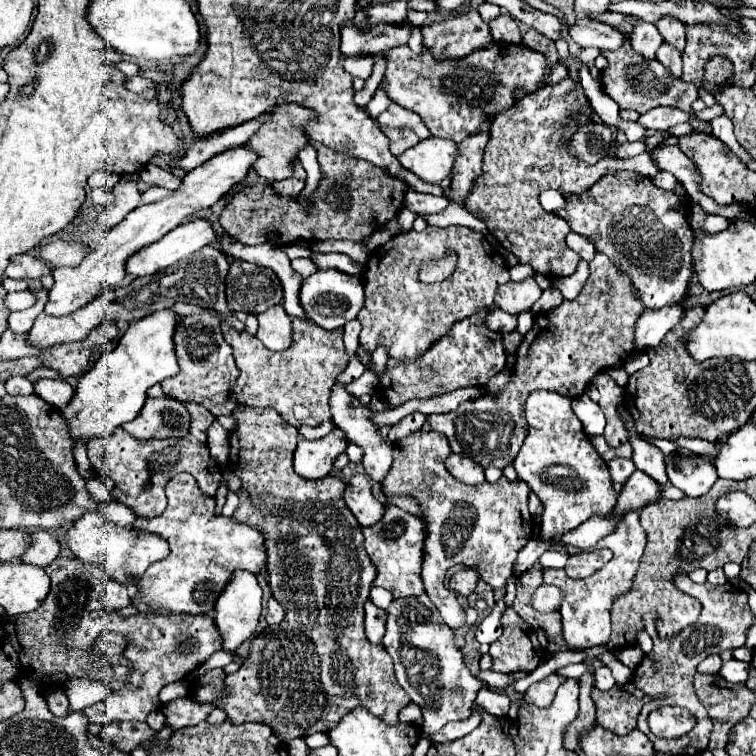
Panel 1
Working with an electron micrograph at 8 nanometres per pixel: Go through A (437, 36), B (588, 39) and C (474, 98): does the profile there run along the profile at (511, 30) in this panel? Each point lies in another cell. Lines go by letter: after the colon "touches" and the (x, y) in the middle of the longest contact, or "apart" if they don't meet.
A: touches (490, 33)
B: apart
C: touches (507, 42)

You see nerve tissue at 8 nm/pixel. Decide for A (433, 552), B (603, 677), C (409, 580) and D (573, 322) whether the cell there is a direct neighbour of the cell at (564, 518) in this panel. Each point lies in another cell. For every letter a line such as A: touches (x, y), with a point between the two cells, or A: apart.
A: touches (517, 555)
B: apart
C: apart
D: touches (528, 396)

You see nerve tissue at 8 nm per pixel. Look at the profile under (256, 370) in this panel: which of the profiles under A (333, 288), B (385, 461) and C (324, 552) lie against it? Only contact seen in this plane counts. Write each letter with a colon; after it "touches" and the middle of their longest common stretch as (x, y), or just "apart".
A: touches (321, 326)
B: touches (329, 401)
C: touches (276, 412)

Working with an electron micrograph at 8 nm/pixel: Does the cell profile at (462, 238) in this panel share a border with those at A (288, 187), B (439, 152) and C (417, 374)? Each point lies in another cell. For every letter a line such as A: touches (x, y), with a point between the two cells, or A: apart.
A: apart
B: apart
C: touches (439, 338)

